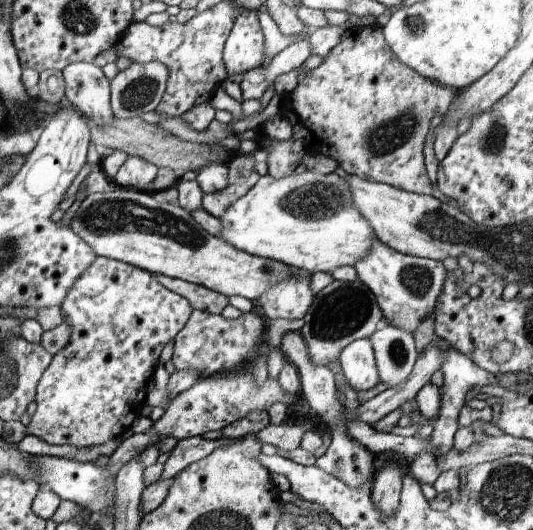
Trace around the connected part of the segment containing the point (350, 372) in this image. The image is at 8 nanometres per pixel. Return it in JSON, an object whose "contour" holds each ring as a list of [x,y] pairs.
{"contour":[[[370,338],[357,339],[346,346],[339,362],[347,382],[356,392],[369,390],[380,382]]]}

